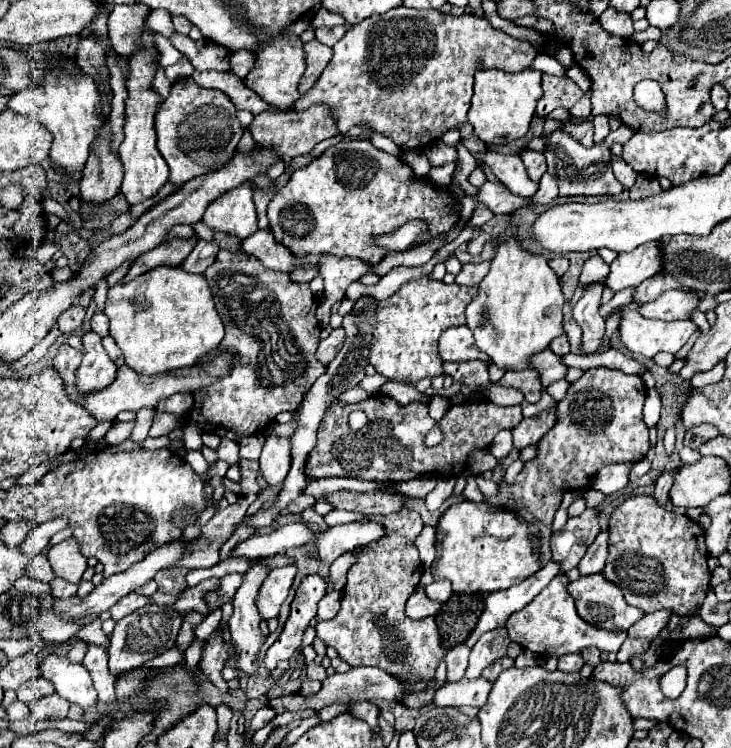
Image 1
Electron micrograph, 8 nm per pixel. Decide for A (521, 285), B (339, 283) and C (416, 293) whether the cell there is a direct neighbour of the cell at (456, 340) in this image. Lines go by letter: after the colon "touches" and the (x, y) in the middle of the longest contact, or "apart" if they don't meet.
A: touches (476, 344)
B: apart
C: touches (439, 337)

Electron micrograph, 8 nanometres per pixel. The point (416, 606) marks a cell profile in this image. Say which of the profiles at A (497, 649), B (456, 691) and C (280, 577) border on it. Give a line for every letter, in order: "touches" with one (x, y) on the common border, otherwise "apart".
A: apart
B: apart
C: apart

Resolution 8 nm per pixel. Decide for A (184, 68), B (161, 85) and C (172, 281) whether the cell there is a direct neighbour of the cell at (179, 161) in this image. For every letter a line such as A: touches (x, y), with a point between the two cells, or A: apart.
A: touches (182, 78)
B: touches (170, 91)
C: apart

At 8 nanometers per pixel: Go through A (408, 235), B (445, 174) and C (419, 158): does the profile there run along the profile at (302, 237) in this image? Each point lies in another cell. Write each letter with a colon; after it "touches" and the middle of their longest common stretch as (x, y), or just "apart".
A: touches (400, 228)
B: touches (437, 184)
C: touches (413, 170)

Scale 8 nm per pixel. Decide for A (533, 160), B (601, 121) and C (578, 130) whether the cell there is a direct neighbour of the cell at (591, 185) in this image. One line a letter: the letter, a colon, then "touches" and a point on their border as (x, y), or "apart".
A: touches (545, 161)
B: touches (603, 139)
C: touches (576, 139)

